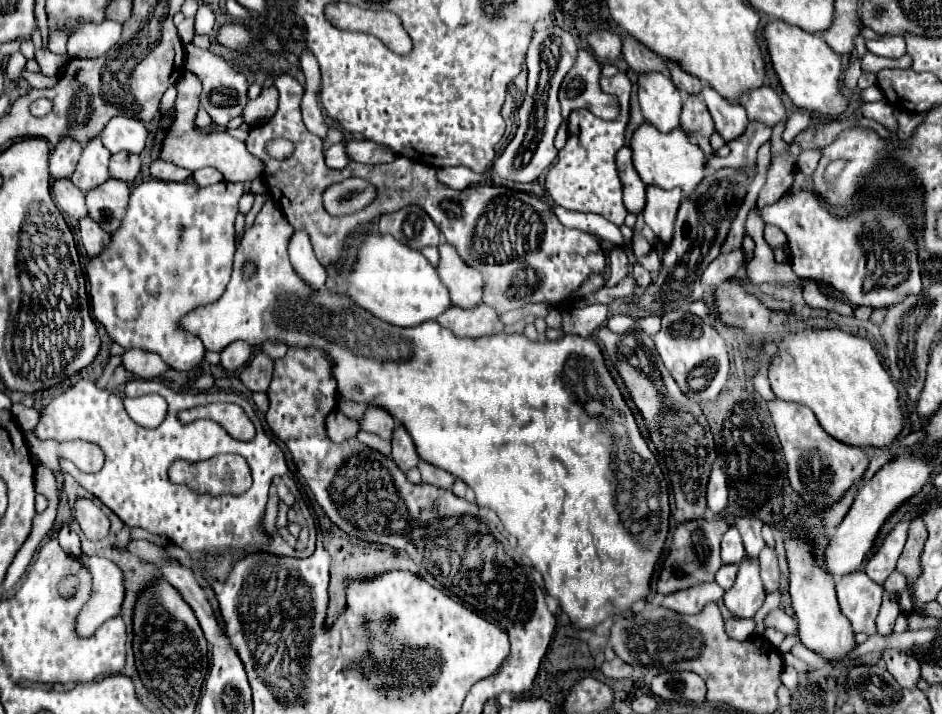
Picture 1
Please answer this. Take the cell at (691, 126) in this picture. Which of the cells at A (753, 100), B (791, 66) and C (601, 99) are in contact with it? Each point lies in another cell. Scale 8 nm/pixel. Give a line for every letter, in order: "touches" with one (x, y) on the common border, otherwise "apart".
A: apart
B: apart
C: apart

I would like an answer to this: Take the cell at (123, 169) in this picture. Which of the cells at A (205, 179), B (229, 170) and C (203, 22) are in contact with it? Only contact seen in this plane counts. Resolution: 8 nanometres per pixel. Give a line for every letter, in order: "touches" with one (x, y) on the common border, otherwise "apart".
A: apart
B: apart
C: apart

